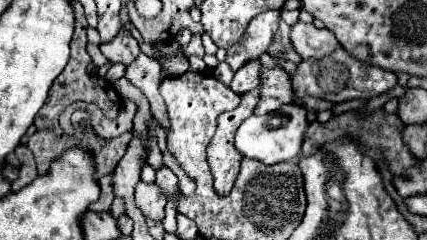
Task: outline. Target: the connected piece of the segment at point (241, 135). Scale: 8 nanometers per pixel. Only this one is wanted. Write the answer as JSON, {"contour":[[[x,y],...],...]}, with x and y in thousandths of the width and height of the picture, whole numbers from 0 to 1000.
{"contour":[[[686,429],[663,438],[658,471],[625,471],[616,488],[588,479],[555,538],[546,604],[555,613],[555,629],[564,629],[564,646],[574,663],[602,663],[602,671],[611,671],[621,688],[639,688],[639,679],[696,654],[700,629],[705,629],[710,554],[724,529],[714,479],[719,479],[719,463],[710,446],[700,446],[700,438],[686,438]]]}

